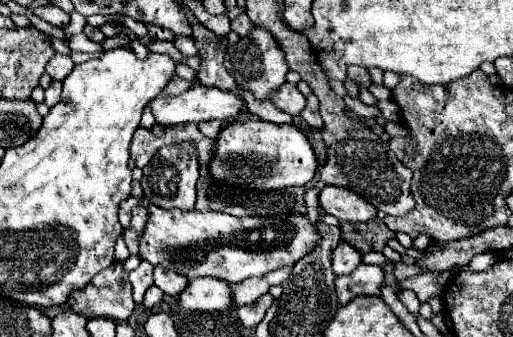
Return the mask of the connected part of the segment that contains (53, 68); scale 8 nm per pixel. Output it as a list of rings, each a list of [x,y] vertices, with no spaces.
[[[56,53],[56,55],[48,61],[46,73],[48,73],[52,79],[56,79],[56,81],[64,81],[66,75],[72,71],[72,67],[74,67],[74,63],[72,63],[72,59],[70,59],[68,55],[58,55],[58,53]]]

